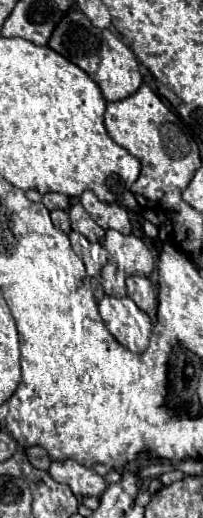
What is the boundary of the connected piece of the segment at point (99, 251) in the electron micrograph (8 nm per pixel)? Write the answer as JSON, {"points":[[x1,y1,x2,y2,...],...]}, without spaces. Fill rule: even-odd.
{"points":[[76,231,68,233,68,237,70,237,74,253,84,261,88,275,90,277,98,277,100,269,108,261,108,251,100,243,90,243,84,235,80,235]]}

